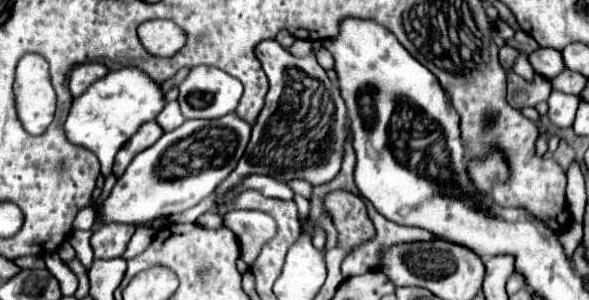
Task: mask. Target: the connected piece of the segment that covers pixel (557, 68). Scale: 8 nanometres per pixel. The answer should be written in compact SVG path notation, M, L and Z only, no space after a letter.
M536 49L528 55L528 61L534 69L534 73L542 75L544 79L554 79L558 73L564 71L562 53L554 49Z

